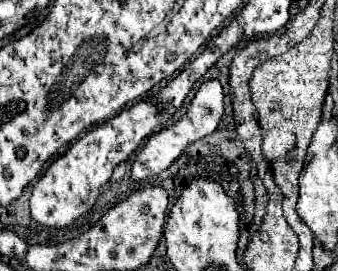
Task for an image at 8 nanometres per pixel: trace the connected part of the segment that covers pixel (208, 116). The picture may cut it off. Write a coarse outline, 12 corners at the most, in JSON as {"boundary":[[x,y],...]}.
{"boundary":[[217,79],[199,87],[185,117],[149,137],[131,179],[159,175],[223,117]]}

